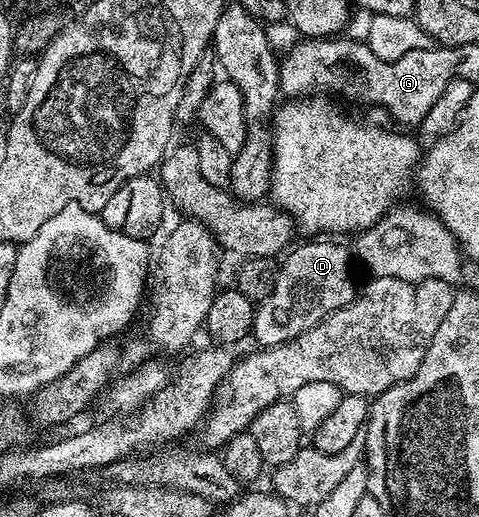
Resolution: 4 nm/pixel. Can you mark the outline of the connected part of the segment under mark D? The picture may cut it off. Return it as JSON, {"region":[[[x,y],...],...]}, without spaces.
{"region":[[[329,239],[333,241],[309,241],[306,245],[300,245],[300,243],[294,244],[292,248],[284,254],[283,260],[280,262],[279,268],[277,270],[277,278],[275,279],[275,291],[271,291],[271,295],[267,295],[267,299],[263,299],[253,311],[253,323],[251,326],[251,337],[252,340],[257,340],[256,343],[261,347],[268,347],[270,345],[282,345],[287,343],[291,339],[295,339],[299,335],[303,335],[303,331],[307,331],[311,327],[315,327],[325,318],[327,315],[331,315],[335,311],[339,311],[339,307],[343,307],[347,303],[351,303],[355,296],[355,285],[353,289],[353,269],[349,266],[349,257],[351,261],[351,249],[345,245],[340,245],[340,240]]]}

